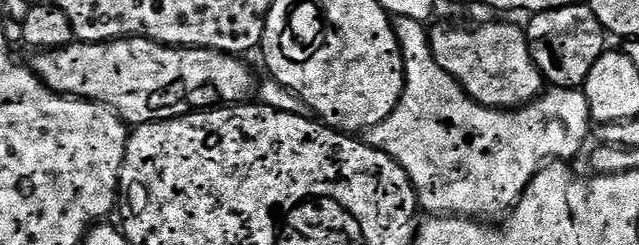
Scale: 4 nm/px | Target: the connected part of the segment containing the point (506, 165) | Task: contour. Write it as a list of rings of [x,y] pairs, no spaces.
[[[395,17],[392,28],[404,58],[404,92],[390,117],[374,125],[366,133],[366,142],[376,151],[386,153],[406,169],[416,187],[416,201],[436,217],[471,217],[477,221],[500,221],[520,202],[522,193],[541,167],[552,161],[572,161],[590,139],[594,120],[583,90],[571,87],[552,87],[537,99],[515,109],[483,107],[463,91],[434,61],[427,26],[411,17]]]

